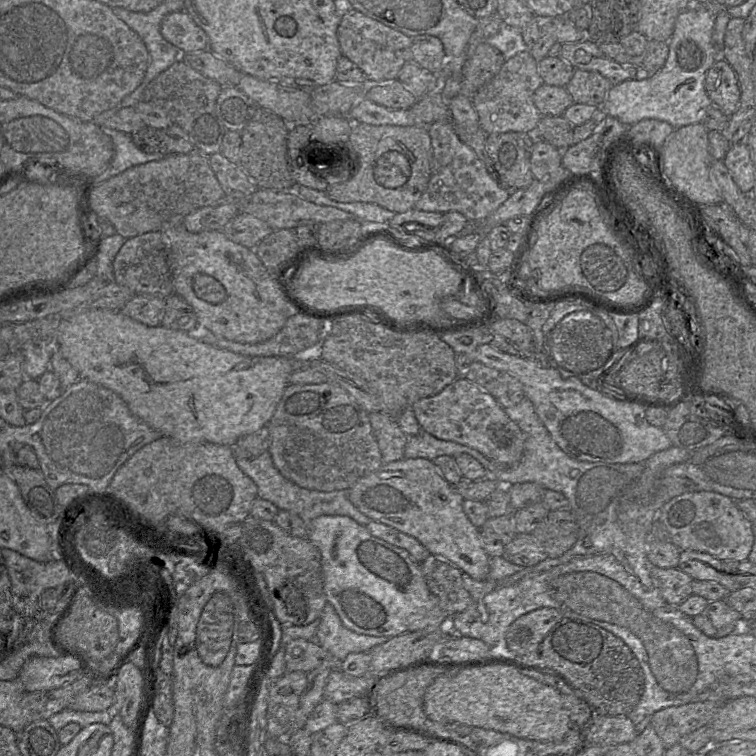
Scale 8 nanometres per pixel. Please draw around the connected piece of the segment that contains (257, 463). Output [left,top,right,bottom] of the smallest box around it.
[236,450,372,529]

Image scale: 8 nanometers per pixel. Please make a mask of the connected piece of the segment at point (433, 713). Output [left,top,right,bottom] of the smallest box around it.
[424,664,588,742]

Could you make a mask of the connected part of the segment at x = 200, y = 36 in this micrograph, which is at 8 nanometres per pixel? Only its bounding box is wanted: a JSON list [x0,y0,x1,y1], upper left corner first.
[160,10,209,53]

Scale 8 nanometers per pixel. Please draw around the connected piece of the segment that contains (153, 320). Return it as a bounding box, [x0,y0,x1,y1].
[121,294,165,326]

